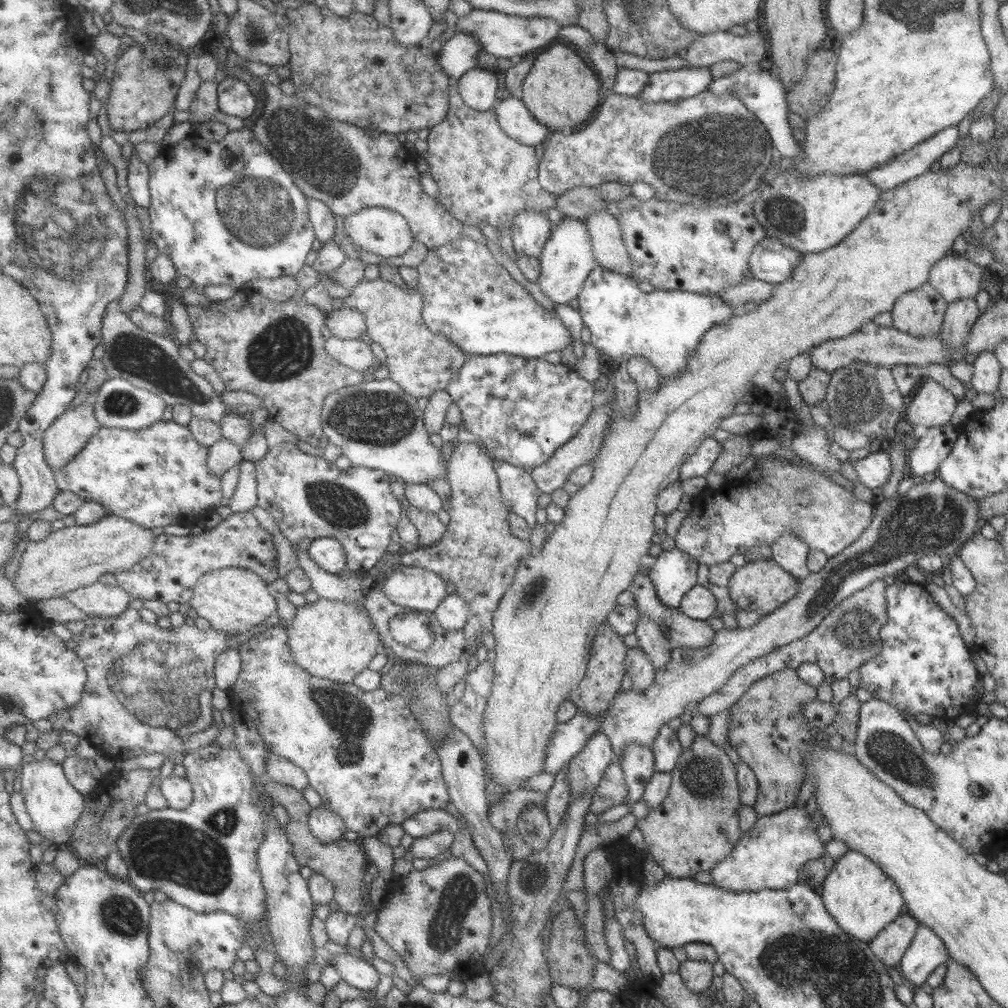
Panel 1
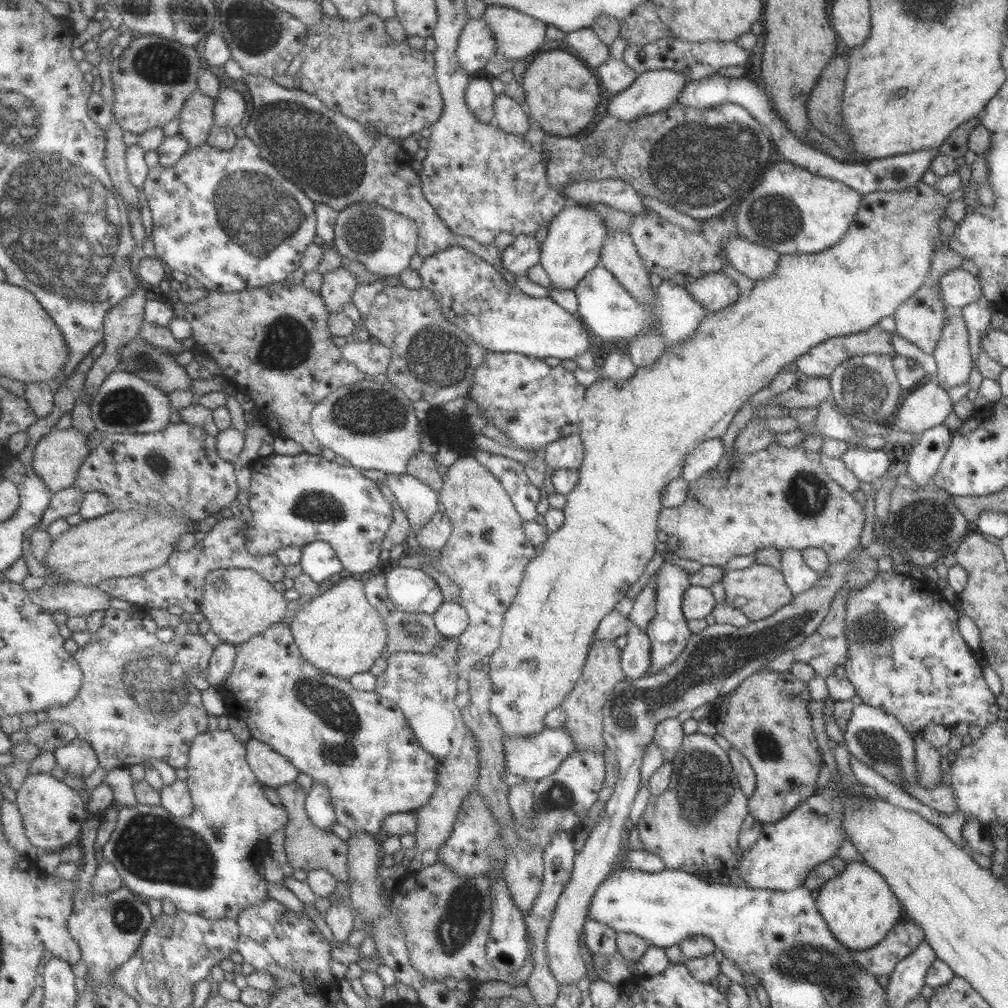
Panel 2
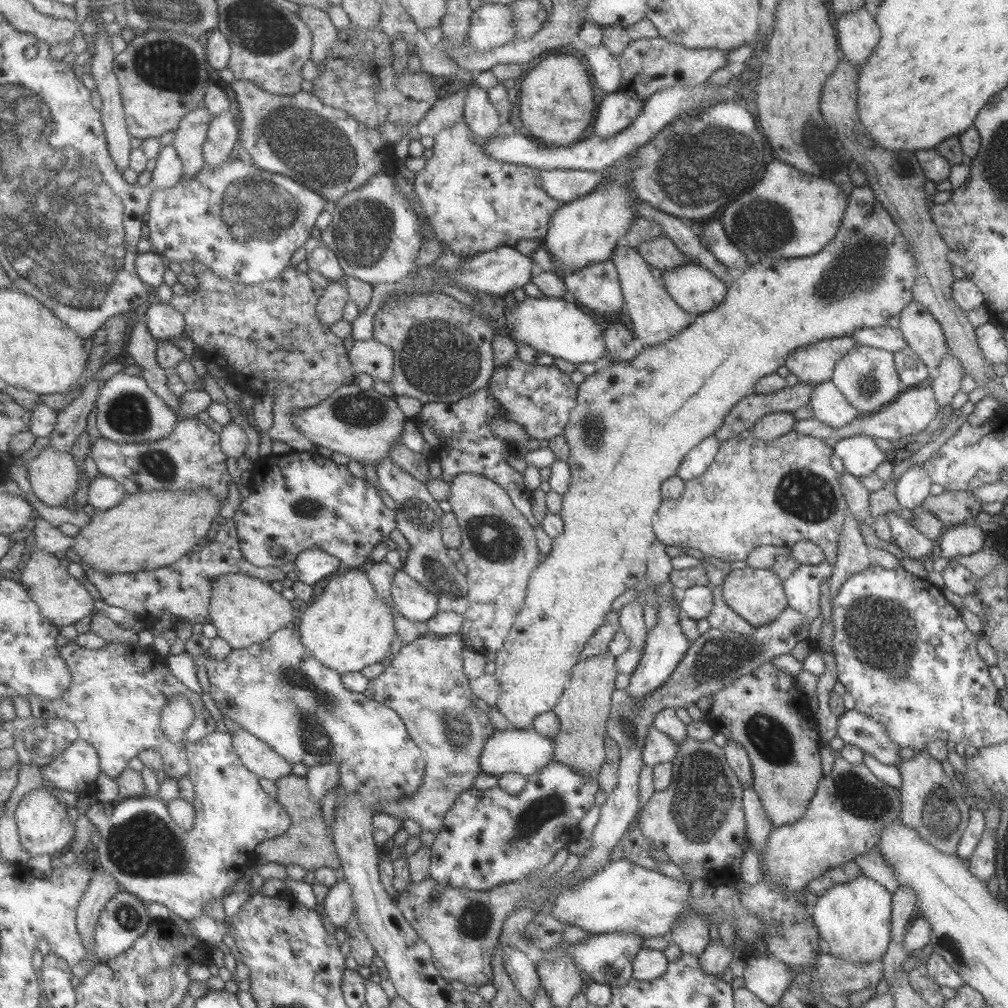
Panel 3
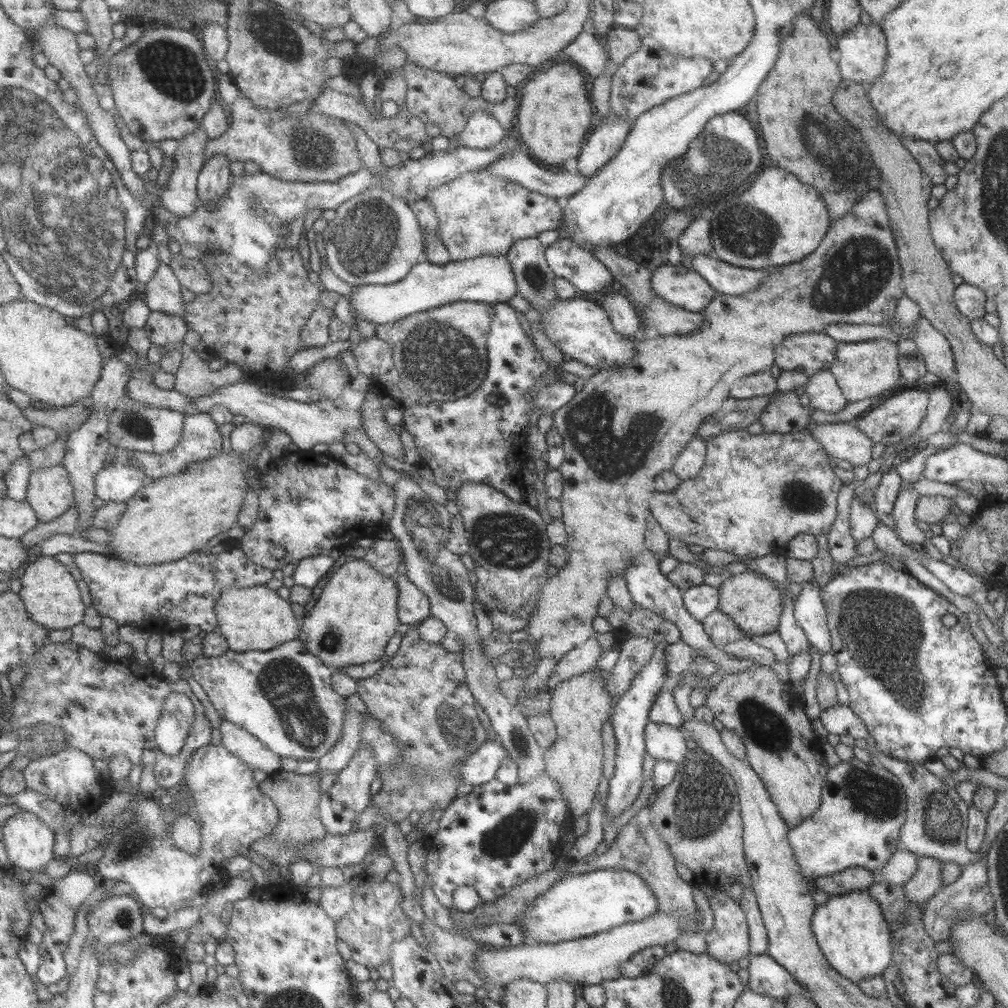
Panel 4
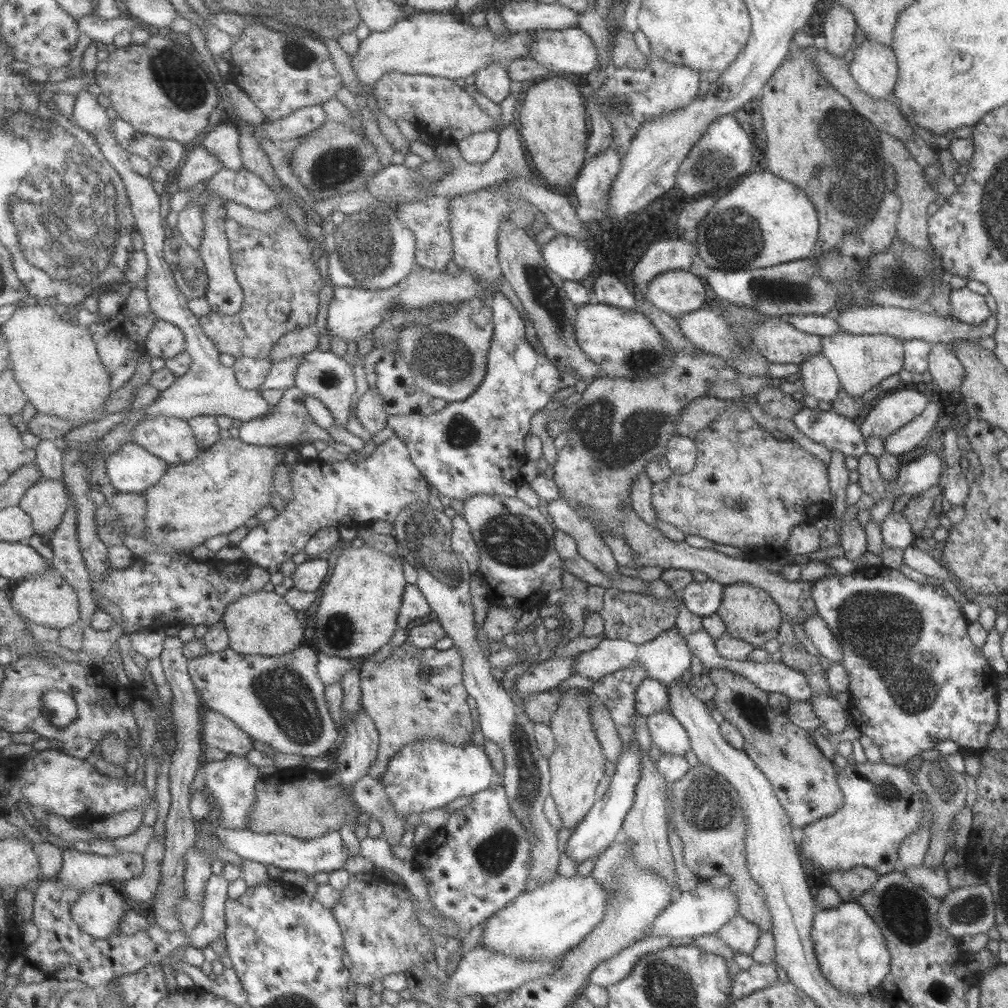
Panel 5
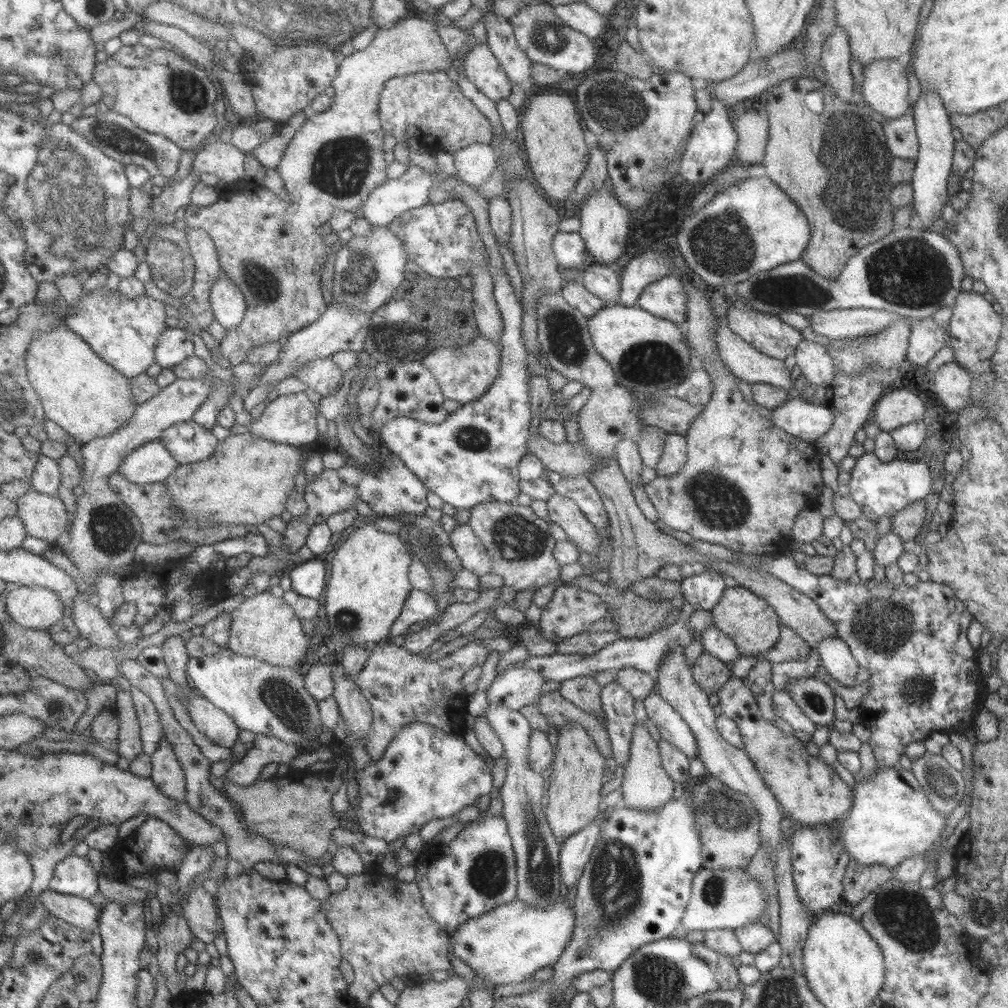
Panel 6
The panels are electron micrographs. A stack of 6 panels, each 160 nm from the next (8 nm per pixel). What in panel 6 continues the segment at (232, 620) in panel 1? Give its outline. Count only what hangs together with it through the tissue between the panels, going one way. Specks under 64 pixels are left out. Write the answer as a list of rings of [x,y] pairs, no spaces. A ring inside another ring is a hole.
[[[269,590],[245,599],[231,614],[232,632],[228,648],[235,654],[272,664],[275,667],[297,669],[306,665],[311,646],[309,636],[303,632],[301,618],[284,597],[273,596]]]

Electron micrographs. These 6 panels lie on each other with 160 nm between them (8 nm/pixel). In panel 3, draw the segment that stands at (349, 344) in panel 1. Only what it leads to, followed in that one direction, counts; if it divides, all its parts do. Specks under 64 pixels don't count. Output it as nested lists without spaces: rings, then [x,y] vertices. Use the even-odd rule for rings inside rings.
[[[375,339],[354,341],[349,352],[356,374],[368,374],[373,381],[389,382],[392,377],[393,351]]]

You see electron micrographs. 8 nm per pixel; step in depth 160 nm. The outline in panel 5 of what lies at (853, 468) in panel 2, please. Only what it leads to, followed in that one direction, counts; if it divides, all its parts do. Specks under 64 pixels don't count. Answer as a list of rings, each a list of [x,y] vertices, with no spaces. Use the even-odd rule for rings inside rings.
[[[803,406],[801,410],[797,410],[793,414],[791,422],[795,424],[796,430],[801,432],[803,436],[807,436],[813,442],[825,446],[826,449],[835,449],[842,452],[845,456],[853,456],[856,458],[866,453],[866,437],[861,434],[857,424],[853,424],[853,420],[840,416],[835,412],[829,410],[823,412],[823,410],[819,410],[817,407],[811,409]]]

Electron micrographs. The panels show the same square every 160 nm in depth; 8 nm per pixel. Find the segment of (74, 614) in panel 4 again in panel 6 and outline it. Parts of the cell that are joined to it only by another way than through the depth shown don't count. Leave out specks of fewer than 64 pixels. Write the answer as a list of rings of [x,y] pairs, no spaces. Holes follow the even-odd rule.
[[[11,587],[4,599],[13,621],[25,628],[50,631],[65,618],[65,602],[51,588]]]

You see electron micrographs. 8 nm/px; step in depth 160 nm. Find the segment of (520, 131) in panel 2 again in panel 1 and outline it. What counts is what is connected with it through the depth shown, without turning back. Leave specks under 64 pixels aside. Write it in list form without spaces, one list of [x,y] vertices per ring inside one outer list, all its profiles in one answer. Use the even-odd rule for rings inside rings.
[[[505,95],[498,100],[491,114],[496,117],[499,128],[506,136],[525,146],[542,145],[549,134],[554,134],[531,116],[521,99],[512,96]]]

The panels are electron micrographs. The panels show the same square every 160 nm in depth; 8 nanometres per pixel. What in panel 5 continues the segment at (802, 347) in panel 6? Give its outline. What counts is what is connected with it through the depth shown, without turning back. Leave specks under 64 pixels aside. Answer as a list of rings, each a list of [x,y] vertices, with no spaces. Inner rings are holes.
[[[823,354],[808,356],[799,363],[798,373],[803,387],[801,396],[823,402],[831,402],[836,397],[840,382],[831,363]]]

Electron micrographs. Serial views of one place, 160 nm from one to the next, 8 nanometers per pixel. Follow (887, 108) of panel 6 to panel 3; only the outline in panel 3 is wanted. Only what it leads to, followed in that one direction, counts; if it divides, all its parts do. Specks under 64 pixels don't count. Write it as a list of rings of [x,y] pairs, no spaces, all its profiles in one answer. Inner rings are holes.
[[[863,6],[837,16],[835,30],[841,57],[857,69],[866,63],[880,39],[876,20]]]

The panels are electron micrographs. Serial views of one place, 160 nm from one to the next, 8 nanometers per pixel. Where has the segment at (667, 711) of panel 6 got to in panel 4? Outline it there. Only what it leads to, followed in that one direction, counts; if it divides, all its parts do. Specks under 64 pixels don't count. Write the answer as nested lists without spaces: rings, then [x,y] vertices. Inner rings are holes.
[[[649,720],[644,726],[645,753],[654,760],[681,763],[688,752],[685,738],[683,729],[676,726]]]

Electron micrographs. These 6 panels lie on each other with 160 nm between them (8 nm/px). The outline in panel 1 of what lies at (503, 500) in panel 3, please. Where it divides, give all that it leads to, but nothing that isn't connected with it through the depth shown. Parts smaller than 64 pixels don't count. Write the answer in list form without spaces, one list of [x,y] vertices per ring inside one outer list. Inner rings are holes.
[[[460,443],[452,449],[452,453],[447,462],[446,481],[450,486],[450,498],[444,501],[443,508],[449,516],[446,533],[439,539],[435,545],[421,547],[405,552],[401,552],[400,564],[405,566],[419,567],[429,569],[437,574],[441,580],[451,582],[454,586],[454,593],[466,601],[469,607],[469,618],[462,627],[463,637],[465,637],[465,648],[463,654],[457,662],[446,664],[441,667],[435,676],[435,686],[439,690],[439,694],[449,695],[455,684],[459,680],[464,679],[465,671],[467,671],[467,659],[471,654],[467,651],[473,647],[479,647],[480,641],[477,639],[481,633],[489,633],[491,631],[492,615],[499,605],[499,599],[503,596],[506,588],[512,583],[514,572],[519,566],[520,560],[527,557],[534,549],[529,541],[522,541],[510,533],[507,505],[504,504],[500,496],[498,478],[492,467],[492,458],[479,449],[479,445],[475,443]]]

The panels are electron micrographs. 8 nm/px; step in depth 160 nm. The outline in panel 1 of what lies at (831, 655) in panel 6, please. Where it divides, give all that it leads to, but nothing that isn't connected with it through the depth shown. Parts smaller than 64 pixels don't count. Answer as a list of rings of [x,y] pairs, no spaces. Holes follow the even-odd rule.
[[[790,532],[778,536],[769,548],[772,552],[770,559],[795,580],[801,581],[810,573],[806,567],[806,556],[810,548]]]

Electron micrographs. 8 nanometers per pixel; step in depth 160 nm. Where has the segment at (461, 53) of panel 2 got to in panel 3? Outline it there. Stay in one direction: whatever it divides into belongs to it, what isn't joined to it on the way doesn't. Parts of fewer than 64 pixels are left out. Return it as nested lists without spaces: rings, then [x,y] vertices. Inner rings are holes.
[[[482,3],[472,11],[467,40],[480,51],[501,46],[514,39],[512,8],[499,3]]]

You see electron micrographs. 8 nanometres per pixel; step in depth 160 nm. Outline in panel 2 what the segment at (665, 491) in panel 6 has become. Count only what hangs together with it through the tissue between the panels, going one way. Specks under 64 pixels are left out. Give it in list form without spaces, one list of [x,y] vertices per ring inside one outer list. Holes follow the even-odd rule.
[[[771,441],[764,449],[756,450],[752,453],[742,454],[739,456],[739,463],[735,463],[731,468],[726,468],[722,472],[708,472],[699,477],[695,482],[688,483],[686,499],[676,507],[661,507],[659,516],[657,517],[656,526],[664,532],[666,536],[675,536],[678,543],[673,548],[673,553],[679,558],[687,558],[695,560],[699,564],[717,566],[726,568],[726,562],[734,556],[751,555],[757,550],[765,547],[776,548],[777,550],[793,550],[800,551],[807,547],[815,547],[825,552],[828,565],[839,560],[844,560],[848,556],[853,547],[859,544],[859,534],[865,520],[863,507],[857,503],[848,492],[845,492],[825,471],[820,463],[820,451],[805,451],[800,445],[793,447],[781,447],[779,444]]]

